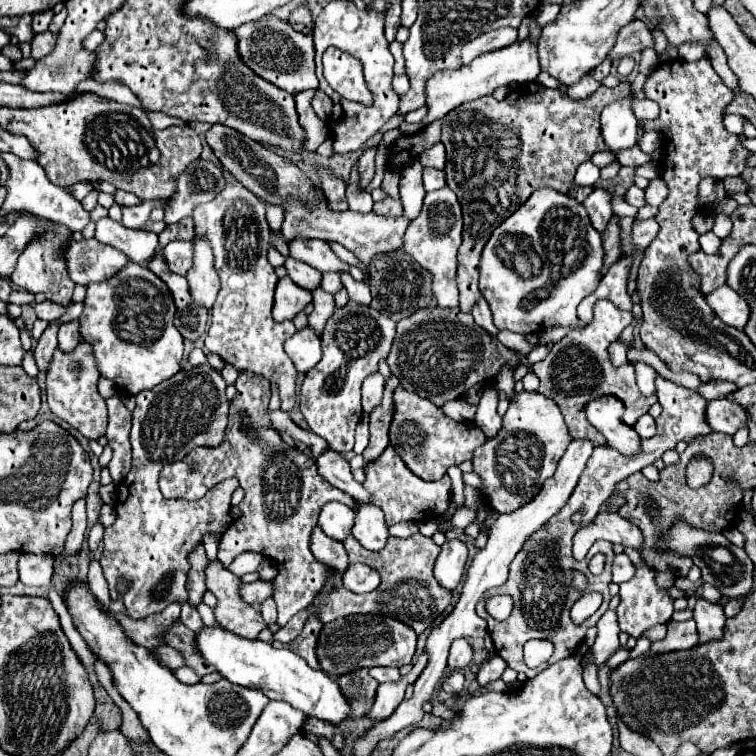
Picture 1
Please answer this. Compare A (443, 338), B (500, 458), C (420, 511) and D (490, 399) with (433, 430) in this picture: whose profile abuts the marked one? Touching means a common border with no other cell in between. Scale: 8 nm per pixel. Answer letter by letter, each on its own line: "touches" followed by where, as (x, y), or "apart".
A: touches (419, 395)
B: touches (478, 447)
C: touches (409, 469)
D: touches (480, 428)

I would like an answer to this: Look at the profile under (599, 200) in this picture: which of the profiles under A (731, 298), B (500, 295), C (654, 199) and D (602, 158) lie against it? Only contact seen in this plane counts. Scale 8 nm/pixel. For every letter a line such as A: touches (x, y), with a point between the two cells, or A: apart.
A: apart
B: touches (590, 219)
C: apart
D: apart

